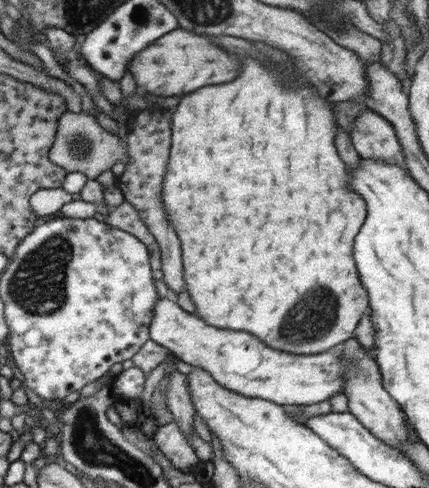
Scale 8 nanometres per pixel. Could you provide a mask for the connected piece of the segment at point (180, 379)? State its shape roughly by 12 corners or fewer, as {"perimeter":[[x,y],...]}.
{"perimeter":[[174,371],[166,407],[183,435],[194,433],[194,408],[186,376]]}

